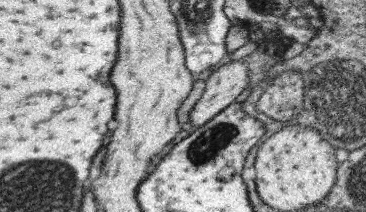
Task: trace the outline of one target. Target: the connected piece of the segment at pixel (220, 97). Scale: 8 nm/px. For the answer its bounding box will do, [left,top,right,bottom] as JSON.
[188,59,246,128]

